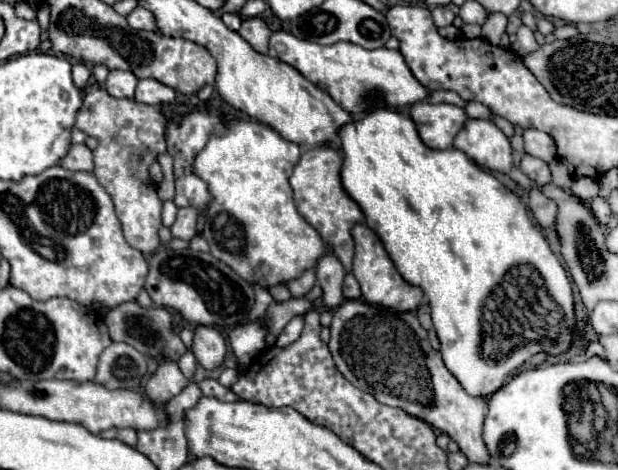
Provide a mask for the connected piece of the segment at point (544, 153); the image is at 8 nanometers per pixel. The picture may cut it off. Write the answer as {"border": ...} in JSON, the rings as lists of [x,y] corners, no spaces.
{"border":[[[525,129],[523,133],[525,139],[525,151],[533,157],[539,157],[543,161],[553,161],[555,159],[555,143],[545,131],[537,129]]]}

